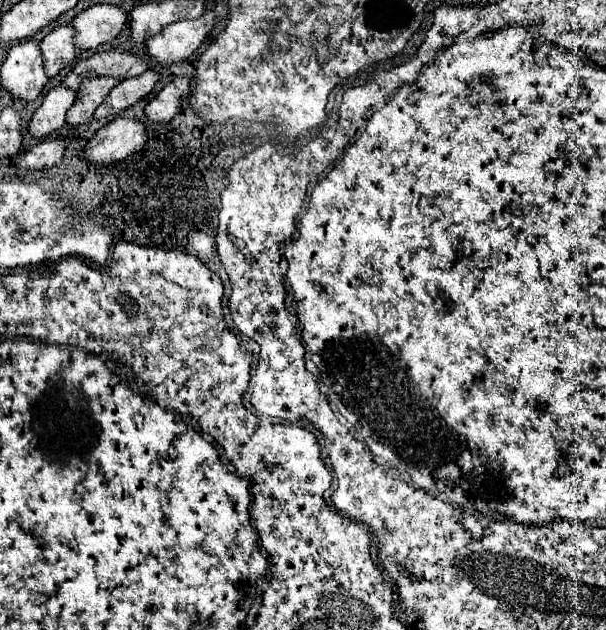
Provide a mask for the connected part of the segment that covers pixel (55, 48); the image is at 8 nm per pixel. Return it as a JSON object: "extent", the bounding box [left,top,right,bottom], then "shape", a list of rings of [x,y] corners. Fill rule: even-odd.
{"extent":[40,23,82,77],"shape":[[[72,23],[58,25],[42,39],[40,51],[44,57],[44,67],[50,77],[58,75],[60,69],[64,69],[82,55],[80,47],[74,45],[74,39],[76,39],[76,29],[72,29]]]}

